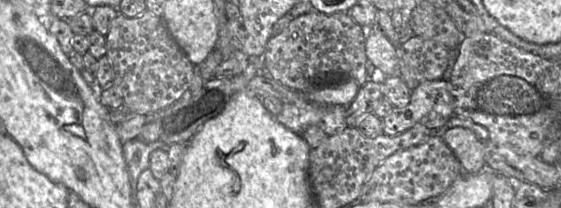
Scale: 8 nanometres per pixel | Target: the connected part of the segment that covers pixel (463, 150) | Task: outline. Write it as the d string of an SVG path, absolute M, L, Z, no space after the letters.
M451 128L442 138L459 160L464 173L475 174L486 167L484 141L470 129Z

